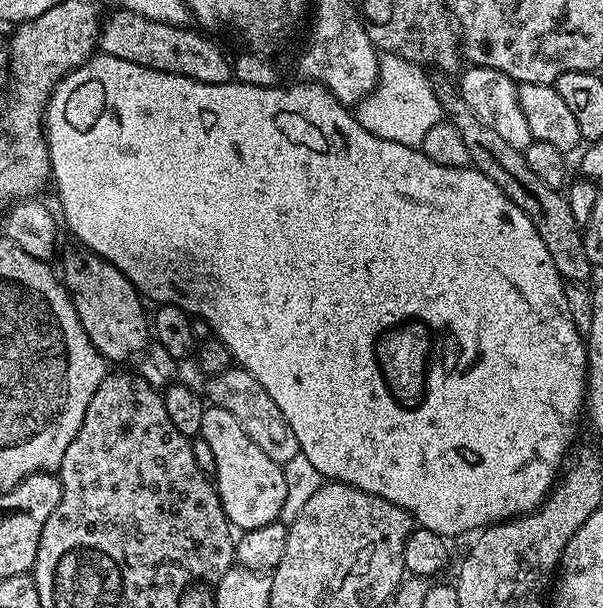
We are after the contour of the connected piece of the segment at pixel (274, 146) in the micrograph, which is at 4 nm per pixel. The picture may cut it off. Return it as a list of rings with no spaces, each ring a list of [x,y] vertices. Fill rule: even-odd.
[[[102,52],[88,58],[86,64],[69,71],[56,84],[51,99],[47,101],[45,115],[47,147],[51,157],[51,178],[53,186],[55,182],[56,188],[59,189],[60,204],[67,209],[68,228],[84,242],[80,243],[90,253],[99,255],[104,262],[114,264],[144,299],[152,298],[155,304],[175,305],[192,319],[200,318],[207,321],[212,335],[220,338],[225,348],[229,348],[232,359],[242,369],[247,370],[253,376],[253,380],[259,381],[261,388],[265,388],[269,396],[273,396],[273,404],[281,408],[281,416],[285,416],[289,428],[293,428],[293,436],[297,436],[299,453],[309,458],[310,463],[323,474],[324,479],[347,482],[365,492],[381,496],[397,504],[397,508],[409,512],[422,529],[432,530],[444,536],[467,534],[470,530],[479,532],[494,523],[508,518],[518,518],[520,514],[529,514],[532,510],[539,509],[560,477],[565,459],[572,449],[571,437],[575,434],[575,417],[578,414],[580,417],[587,393],[587,348],[578,328],[569,316],[569,304],[565,304],[563,291],[565,282],[554,267],[553,259],[549,256],[544,241],[539,238],[534,224],[489,176],[483,175],[479,170],[471,166],[445,168],[441,164],[433,164],[433,160],[429,160],[429,156],[425,156],[422,149],[405,144],[393,144],[393,140],[381,140],[381,136],[373,136],[373,132],[365,132],[365,128],[361,128],[354,113],[317,82],[299,80],[296,86],[283,85],[254,86],[238,80],[221,84],[205,84],[180,74],[145,68],[129,60],[117,60],[117,56],[109,56]]]

